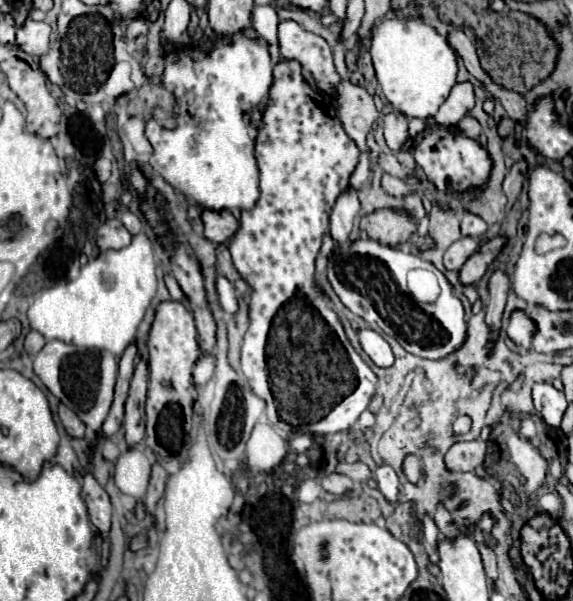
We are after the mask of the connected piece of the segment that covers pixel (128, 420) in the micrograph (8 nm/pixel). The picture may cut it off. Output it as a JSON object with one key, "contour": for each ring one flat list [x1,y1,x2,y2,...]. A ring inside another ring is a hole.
{"contour":[[130,389,124,409,124,433,128,447,138,445,144,437,144,429,146,429,144,401,146,401,146,389]]}

